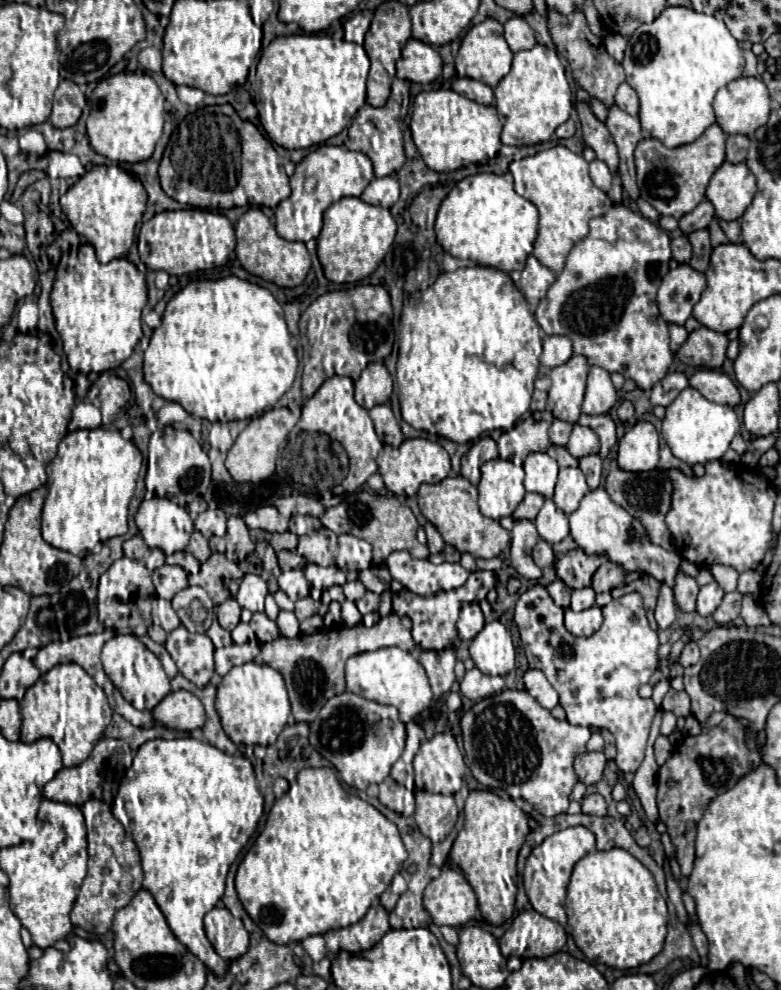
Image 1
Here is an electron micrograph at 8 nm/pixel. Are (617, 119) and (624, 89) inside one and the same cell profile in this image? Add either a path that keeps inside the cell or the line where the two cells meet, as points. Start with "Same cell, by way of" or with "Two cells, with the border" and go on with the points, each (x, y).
Two cells, with the border (615, 104), (618, 107), (620, 107), (622, 111), (628, 113), (628, 115), (631, 115), (632, 117), (639, 117)

